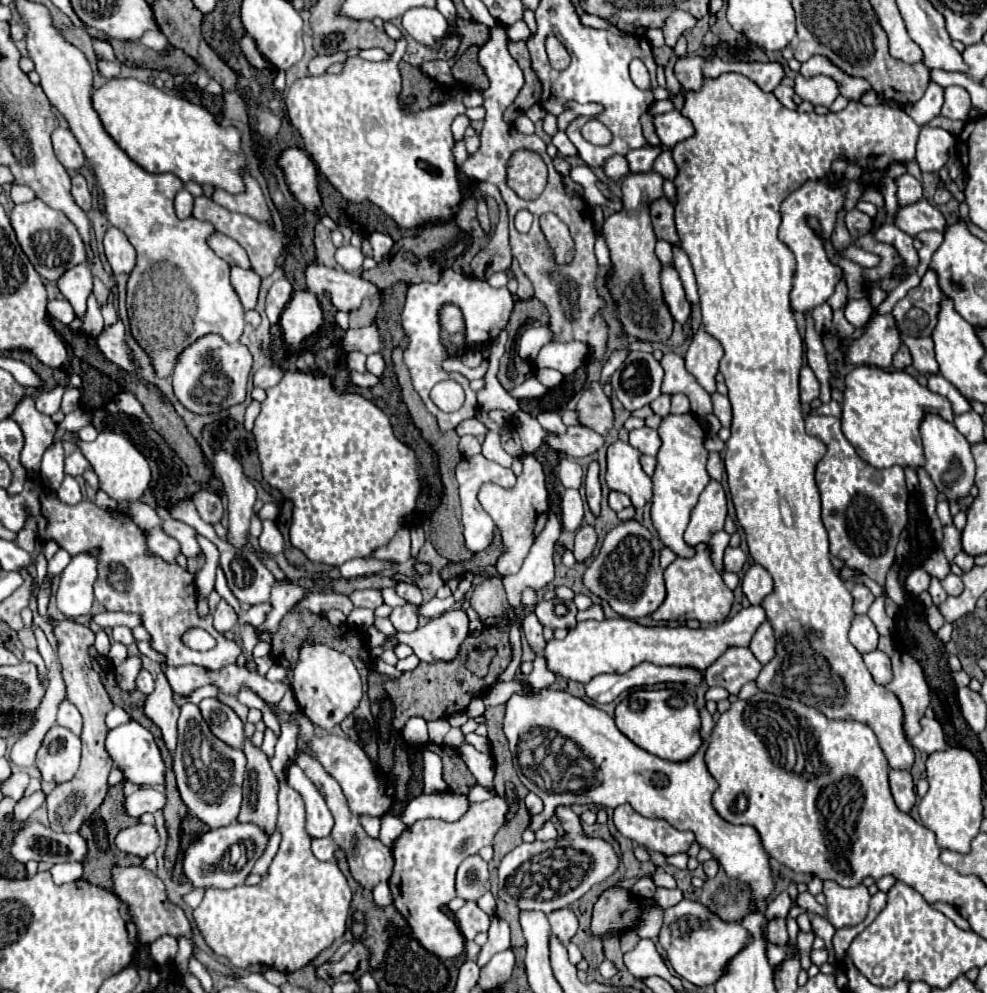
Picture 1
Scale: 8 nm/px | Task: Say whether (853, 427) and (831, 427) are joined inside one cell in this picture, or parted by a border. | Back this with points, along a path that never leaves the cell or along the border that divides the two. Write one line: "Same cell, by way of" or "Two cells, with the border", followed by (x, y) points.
Two cells, with the border (840, 418), (843, 434), (846, 434), (845, 438), (853, 444), (857, 454), (865, 462), (878, 469), (888, 469), (888, 467), (896, 465), (903, 469)

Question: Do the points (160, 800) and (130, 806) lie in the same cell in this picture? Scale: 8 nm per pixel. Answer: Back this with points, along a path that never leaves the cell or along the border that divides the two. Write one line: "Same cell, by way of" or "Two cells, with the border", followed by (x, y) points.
Same cell, by way of (136, 800)

